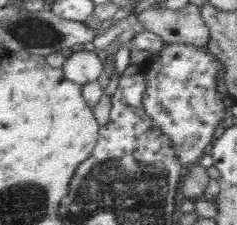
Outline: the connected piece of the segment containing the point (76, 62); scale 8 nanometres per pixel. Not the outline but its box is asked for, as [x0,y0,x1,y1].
[63,51,104,85]

